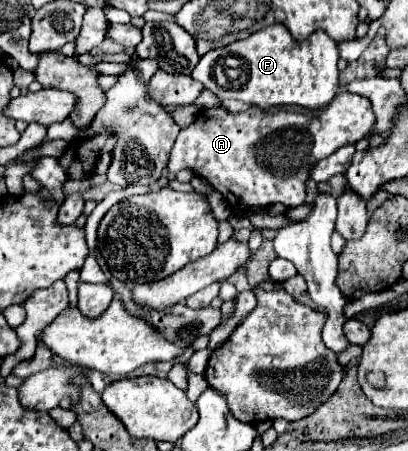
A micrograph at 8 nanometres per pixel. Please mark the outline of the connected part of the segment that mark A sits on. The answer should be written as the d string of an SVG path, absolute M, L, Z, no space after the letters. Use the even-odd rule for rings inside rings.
M340 94L328 104L326 108L308 110L297 106L272 107L262 110L258 106L248 108L246 112L226 112L226 108L210 108L202 110L196 118L196 122L184 130L180 130L176 144L170 152L168 170L170 174L176 174L178 170L192 170L194 174L202 176L212 184L214 190L218 190L226 202L234 210L246 210L254 206L272 206L272 204L284 204L288 208L296 208L304 202L306 196L306 180L310 174L312 164L318 160L334 154L338 148L346 144L356 144L362 138L368 138L374 134L376 128L376 116L372 112L372 104L368 98L358 94Z

